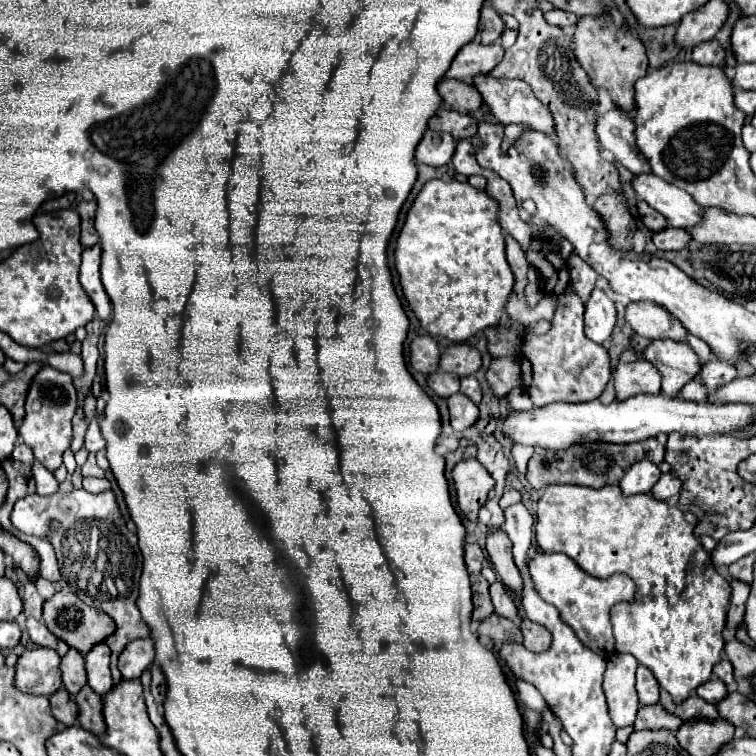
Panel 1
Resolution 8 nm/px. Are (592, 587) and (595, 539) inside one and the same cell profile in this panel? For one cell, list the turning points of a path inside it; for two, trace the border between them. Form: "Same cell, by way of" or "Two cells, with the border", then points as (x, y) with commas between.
Two cells, with the border (555, 553), (566, 554), (584, 572), (596, 578), (606, 579), (611, 578), (614, 574), (625, 574), (633, 580)

